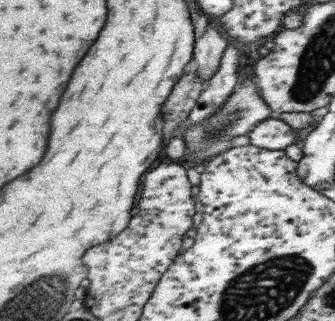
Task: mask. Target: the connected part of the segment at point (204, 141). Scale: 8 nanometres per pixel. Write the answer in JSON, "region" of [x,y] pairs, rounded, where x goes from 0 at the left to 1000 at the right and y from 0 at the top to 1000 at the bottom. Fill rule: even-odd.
{"region":[[[749,234],[728,246],[710,271],[701,274],[696,296],[675,315],[675,324],[633,358],[621,377],[603,389],[567,393],[546,421],[552,455],[567,470],[573,489],[591,492],[609,505],[621,486],[651,486],[693,464],[693,430],[704,424],[743,424],[782,380],[803,374],[818,361],[815,343],[782,305],[764,240]]]}

